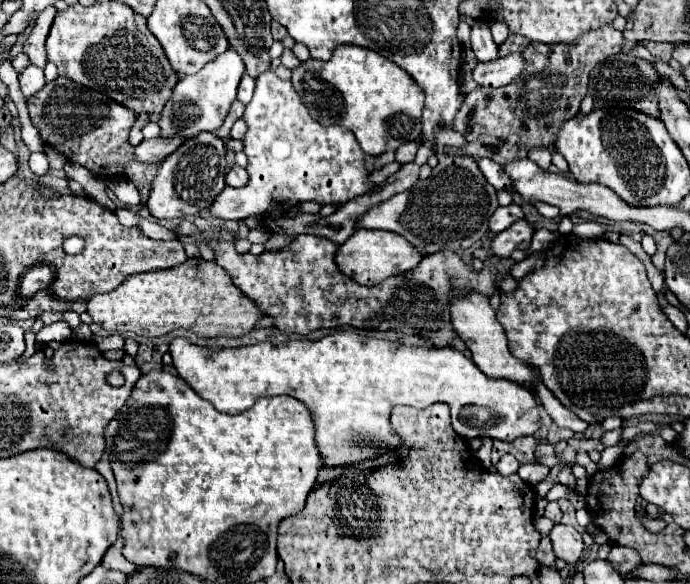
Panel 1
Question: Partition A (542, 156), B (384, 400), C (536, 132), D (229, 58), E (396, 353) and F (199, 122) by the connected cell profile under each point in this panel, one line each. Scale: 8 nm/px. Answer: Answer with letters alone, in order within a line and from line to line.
A
B E
C
D F

